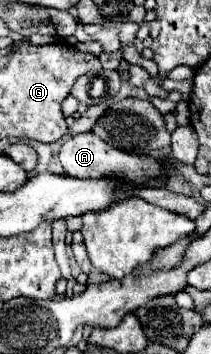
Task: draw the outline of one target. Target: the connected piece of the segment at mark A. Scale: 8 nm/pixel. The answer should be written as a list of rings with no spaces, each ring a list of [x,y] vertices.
[[[92,132],[68,138],[60,150],[60,162],[62,162],[64,174],[70,178],[122,176],[126,180],[138,180],[138,182],[144,182],[146,178],[154,178],[160,170],[160,164],[162,164],[160,160],[154,160],[150,156],[136,156],[136,154],[122,152],[118,148],[112,148],[110,144],[106,144],[102,138],[94,136]]]

